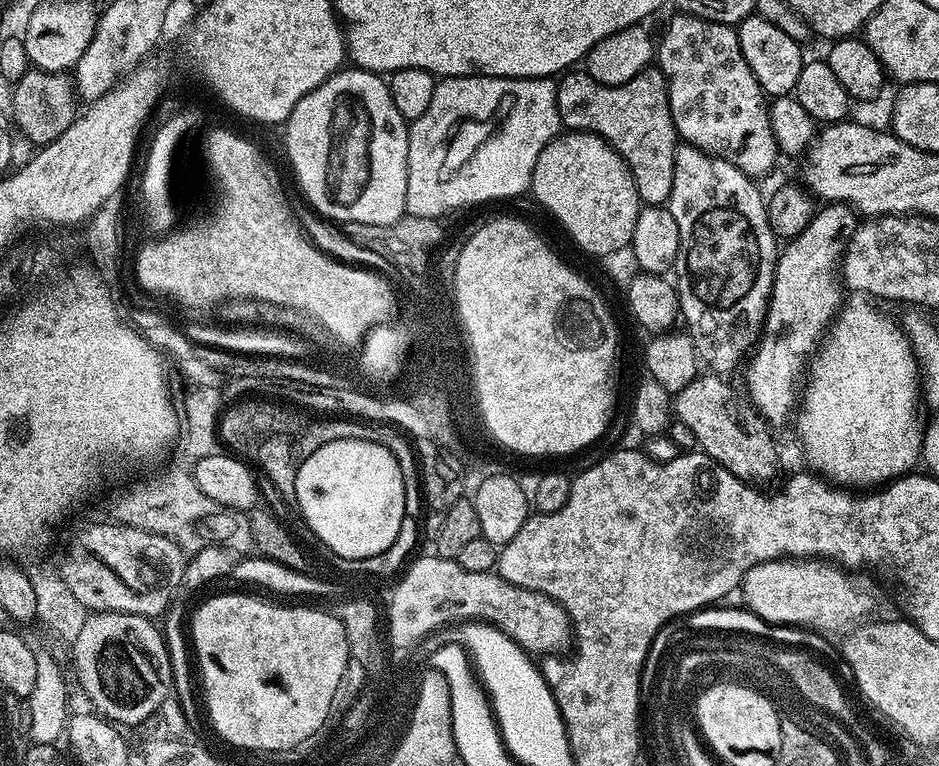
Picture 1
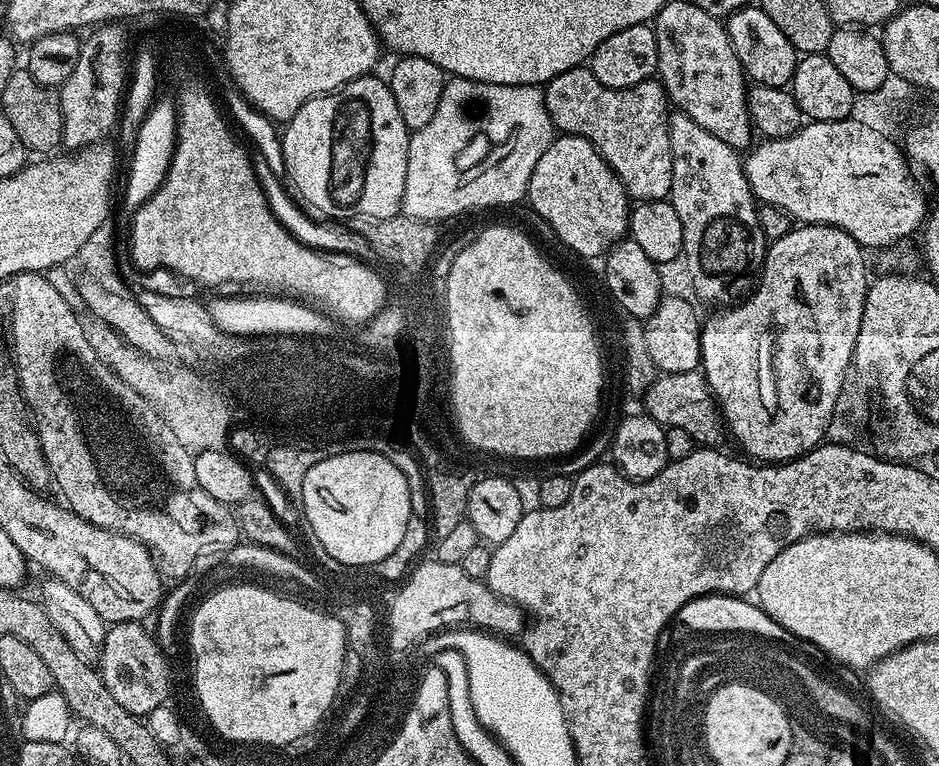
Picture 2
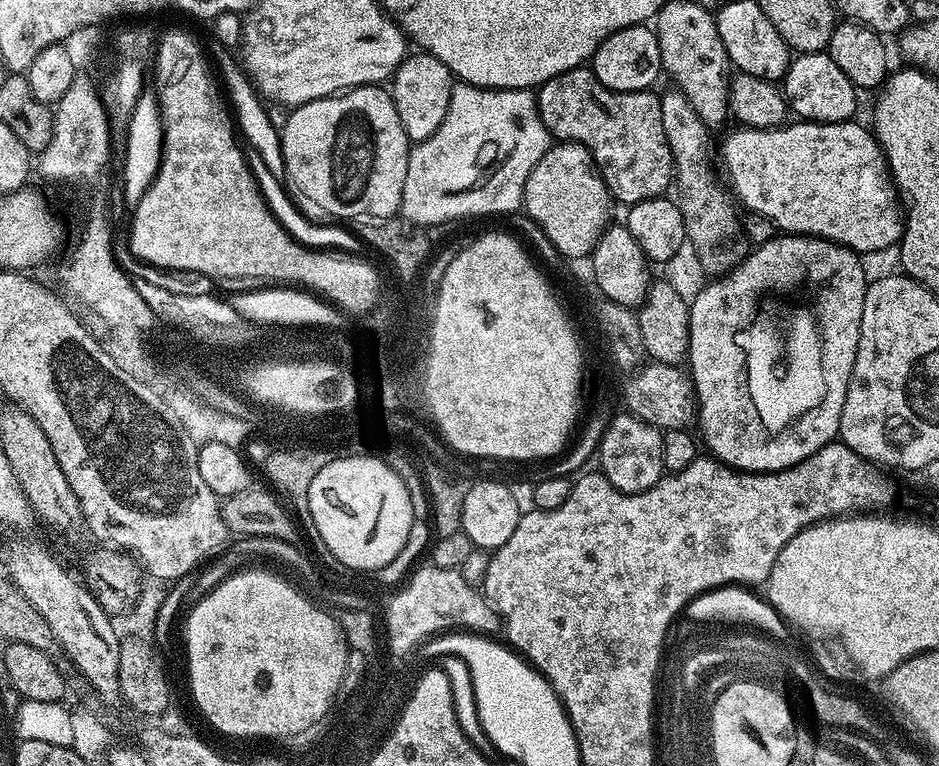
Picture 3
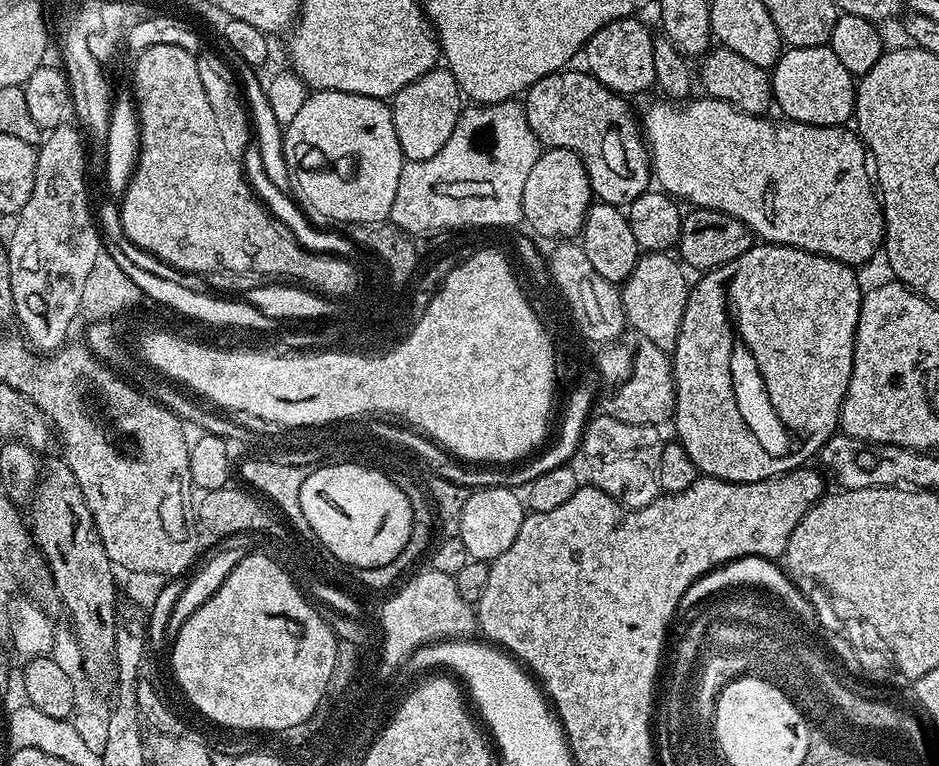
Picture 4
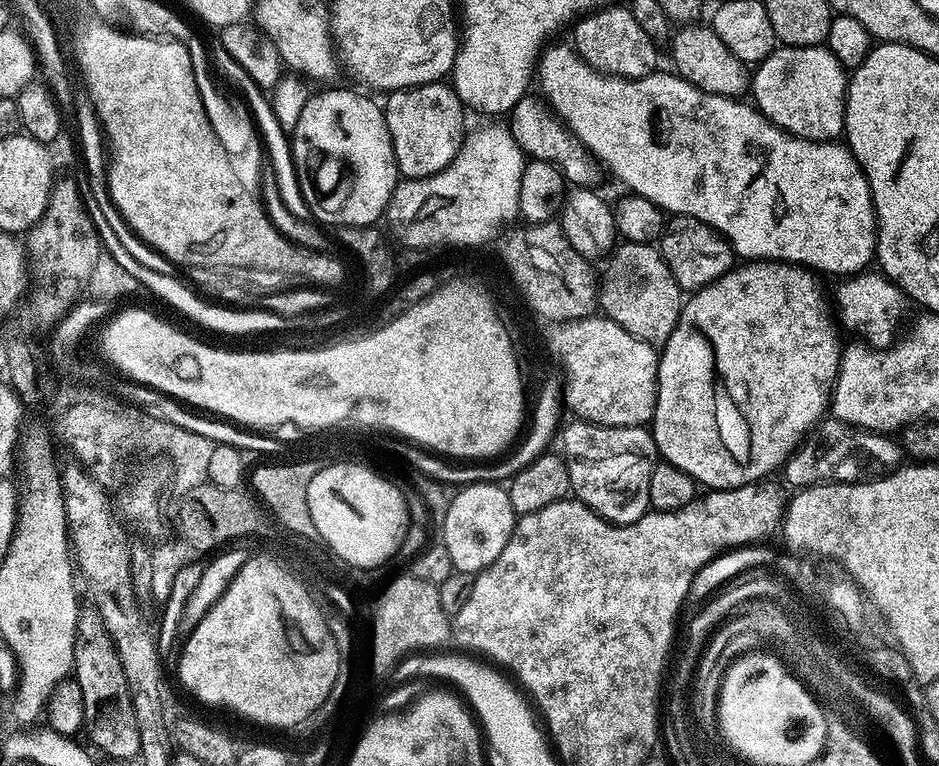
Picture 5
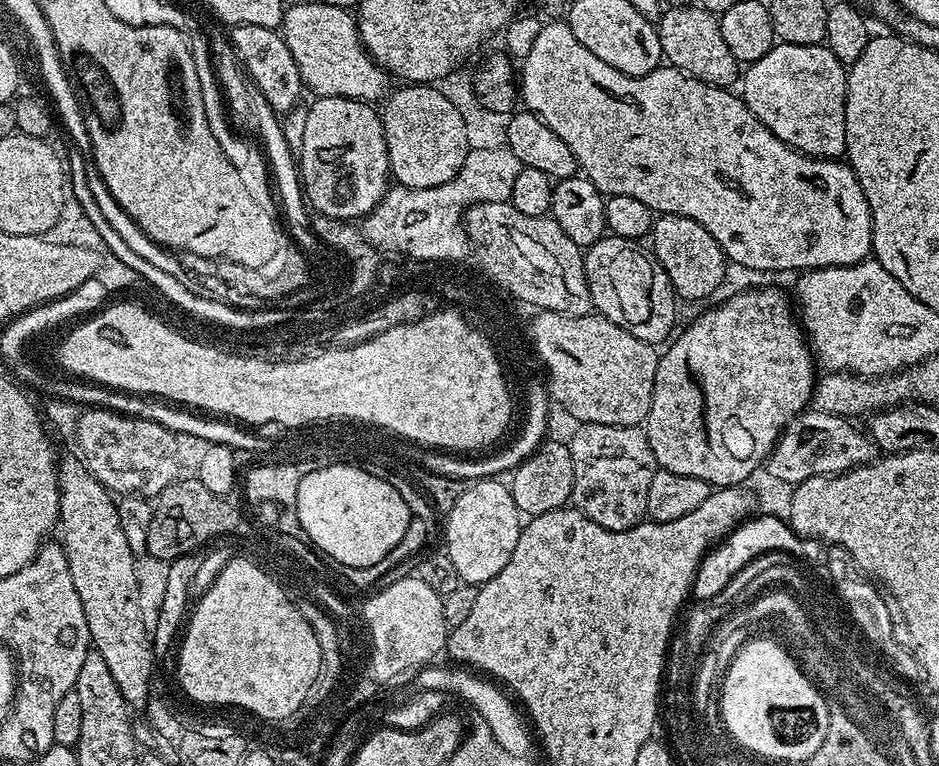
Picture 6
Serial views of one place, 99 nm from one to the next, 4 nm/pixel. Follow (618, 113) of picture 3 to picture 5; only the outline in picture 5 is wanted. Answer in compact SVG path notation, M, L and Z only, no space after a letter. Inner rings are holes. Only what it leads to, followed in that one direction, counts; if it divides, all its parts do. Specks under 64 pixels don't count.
M526 94L512 108L510 113L510 127L514 138L520 144L525 157L532 160L548 160L564 173L565 181L572 186L583 186L595 189L600 180L602 164L599 159L584 147L584 143L573 135L571 128L551 107L547 108L539 95Z

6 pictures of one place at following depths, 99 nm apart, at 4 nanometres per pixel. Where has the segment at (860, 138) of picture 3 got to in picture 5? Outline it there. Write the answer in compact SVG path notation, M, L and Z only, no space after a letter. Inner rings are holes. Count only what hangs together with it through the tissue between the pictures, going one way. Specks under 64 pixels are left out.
M558 44L554 48L549 47L543 53L538 62L539 91L546 92L556 100L555 107L562 113L563 119L571 128L573 135L577 136L584 147L592 153L593 157L599 158L603 165L616 172L618 179L622 180L626 187L635 195L642 198L650 198L665 213L672 216L689 216L706 222L711 228L729 240L737 257L748 262L757 260L782 260L785 264L799 264L817 273L829 272L839 278L851 278L863 273L873 263L876 250L876 210L872 207L872 191L868 185L868 178L860 169L859 162L854 154L848 149L847 143L833 142L831 140L803 140L800 136L791 136L783 128L771 124L762 115L760 109L751 103L744 104L743 99L732 99L728 96L719 96L714 93L706 93L698 89L689 80L685 80L679 74L671 71L657 70L644 76L641 80L626 80L623 76L605 75L591 68L587 61L581 60L576 55L575 47Z

